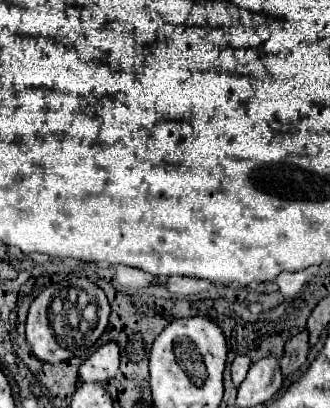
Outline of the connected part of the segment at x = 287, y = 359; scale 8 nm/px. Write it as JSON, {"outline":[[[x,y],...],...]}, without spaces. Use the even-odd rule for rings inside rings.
{"outline":[[[300,331],[286,343],[284,355],[280,359],[280,369],[282,369],[284,377],[290,377],[292,373],[296,373],[300,369],[300,365],[306,363],[308,349],[310,349],[308,347],[308,331]]]}

